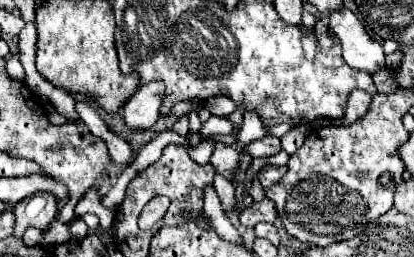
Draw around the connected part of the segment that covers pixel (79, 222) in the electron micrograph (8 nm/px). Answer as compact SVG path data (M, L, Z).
M75 218L75 220L69 224L69 230L71 230L72 239L82 240L88 232L88 226L82 218Z

